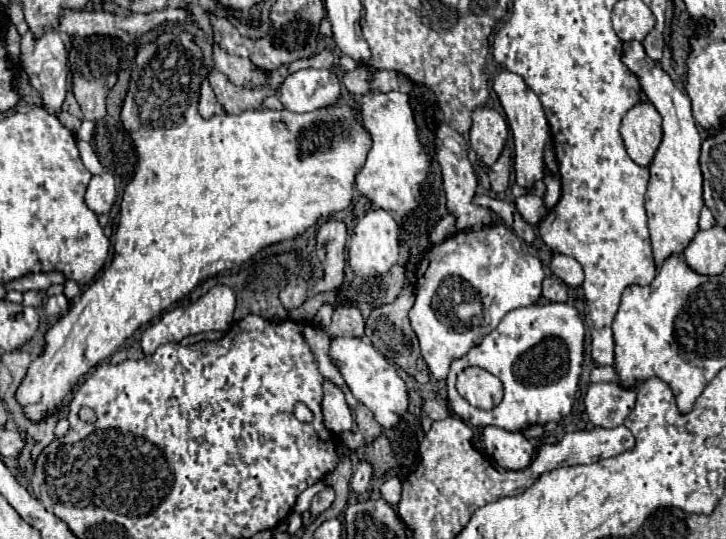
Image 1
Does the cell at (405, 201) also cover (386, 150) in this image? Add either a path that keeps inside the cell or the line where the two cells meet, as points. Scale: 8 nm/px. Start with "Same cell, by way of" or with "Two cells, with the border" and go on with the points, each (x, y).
Same cell, by way of (391, 180)

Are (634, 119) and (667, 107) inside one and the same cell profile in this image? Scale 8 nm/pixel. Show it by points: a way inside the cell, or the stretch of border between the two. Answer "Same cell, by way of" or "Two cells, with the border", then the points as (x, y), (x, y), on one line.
Two cells, with the border (646, 100), (650, 100), (650, 103), (660, 113), (663, 129), (660, 146), (657, 148), (649, 168)

